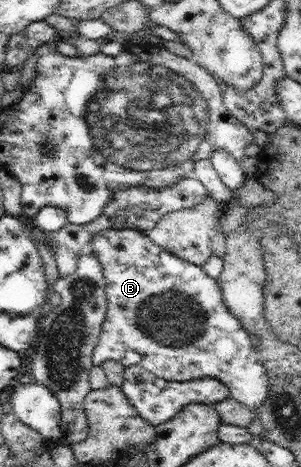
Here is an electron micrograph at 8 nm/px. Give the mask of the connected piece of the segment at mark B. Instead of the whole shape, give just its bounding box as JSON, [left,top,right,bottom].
[91,229,269,411]

